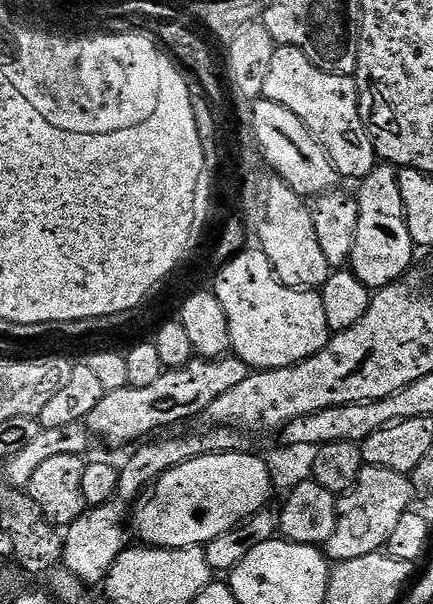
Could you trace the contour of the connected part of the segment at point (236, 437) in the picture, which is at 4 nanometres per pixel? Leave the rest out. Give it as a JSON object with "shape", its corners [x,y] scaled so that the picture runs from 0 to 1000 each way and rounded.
{"shape":[[[494,705],[483,712],[487,715],[478,722],[411,722],[404,728],[358,727],[353,732],[330,733],[326,737],[330,742],[291,770],[279,770],[270,825],[252,828],[247,834],[236,834],[226,841],[208,841],[192,848],[185,858],[176,858],[176,864],[166,864],[150,876],[143,904],[143,934],[150,945],[164,947],[173,959],[201,970],[233,969],[259,930],[268,930],[273,919],[296,906],[293,876],[286,873],[296,846],[291,848],[279,828],[316,829],[330,810],[353,803],[356,796],[374,790],[390,775],[416,772],[443,758],[476,755],[483,748],[547,748],[561,740],[557,714],[531,705]]]}

